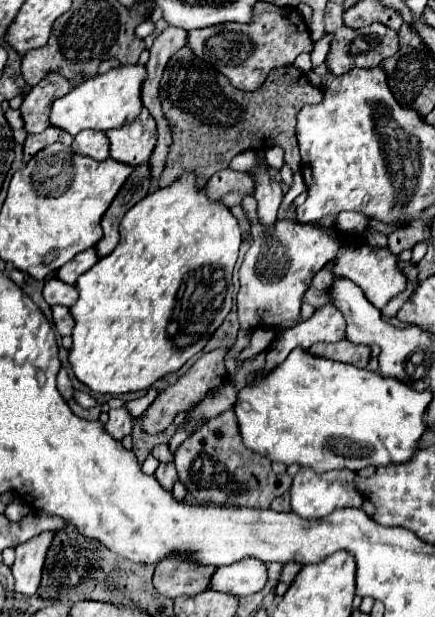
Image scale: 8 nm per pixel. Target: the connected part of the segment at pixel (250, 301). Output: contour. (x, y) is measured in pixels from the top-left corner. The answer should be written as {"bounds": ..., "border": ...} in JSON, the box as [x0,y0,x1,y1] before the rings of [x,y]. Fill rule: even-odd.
{"bounds":[237,194,407,330],"border":[[[251,194],[243,198],[241,206],[251,222],[251,238],[253,238],[251,248],[245,254],[245,260],[239,270],[241,288],[237,292],[237,314],[239,314],[241,330],[251,330],[251,328],[261,328],[261,326],[279,326],[285,320],[297,320],[303,294],[311,286],[313,276],[327,264],[333,264],[335,278],[347,278],[353,284],[357,284],[365,292],[365,298],[379,310],[383,310],[383,306],[391,298],[395,298],[399,292],[405,290],[407,278],[401,274],[397,266],[397,256],[393,256],[389,250],[379,248],[379,246],[369,246],[367,242],[355,242],[353,238],[347,238],[347,236],[327,234],[321,230],[319,224],[299,224],[287,218],[277,218],[277,222],[271,228],[265,228],[257,218],[257,202]]]}

